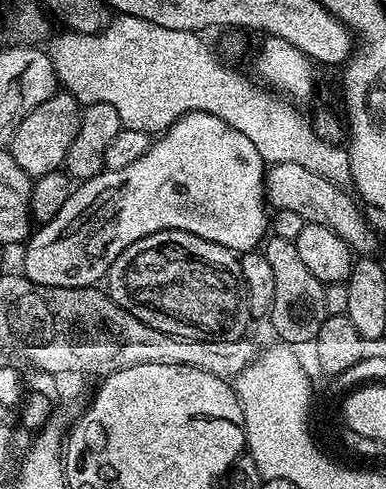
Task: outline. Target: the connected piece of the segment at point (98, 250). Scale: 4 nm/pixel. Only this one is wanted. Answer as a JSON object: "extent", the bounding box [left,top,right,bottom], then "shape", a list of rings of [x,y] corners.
{"extent":[23,111,271,287],"shape":[[[189,111],[160,132],[150,142],[147,153],[143,153],[139,161],[131,161],[127,169],[102,170],[101,174],[78,182],[70,190],[63,209],[59,209],[51,221],[40,224],[24,244],[23,274],[41,287],[91,287],[108,276],[115,257],[119,257],[127,245],[156,231],[195,233],[234,253],[260,248],[271,227],[265,198],[266,170],[259,149],[255,149],[239,129],[231,129],[227,121],[219,121],[219,117],[211,113]]]}

